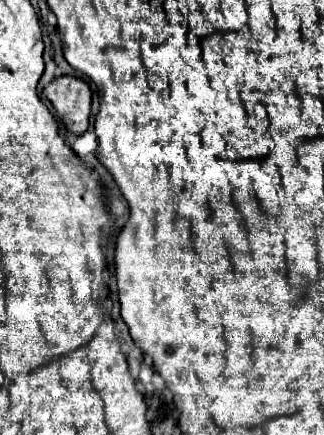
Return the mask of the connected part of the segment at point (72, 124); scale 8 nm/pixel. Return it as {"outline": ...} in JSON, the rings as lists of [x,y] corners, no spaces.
{"outline":[[[63,75],[45,85],[43,93],[53,103],[57,115],[71,133],[83,135],[87,131],[91,115],[91,89],[85,81]]]}

